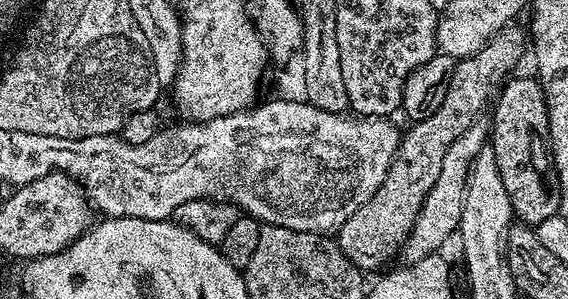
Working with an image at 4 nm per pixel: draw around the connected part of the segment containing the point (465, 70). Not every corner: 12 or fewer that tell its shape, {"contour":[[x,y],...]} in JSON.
{"contour":[[512,24],[460,58],[433,116],[402,135],[381,188],[337,232],[364,272],[413,232],[445,152],[528,49]]}

